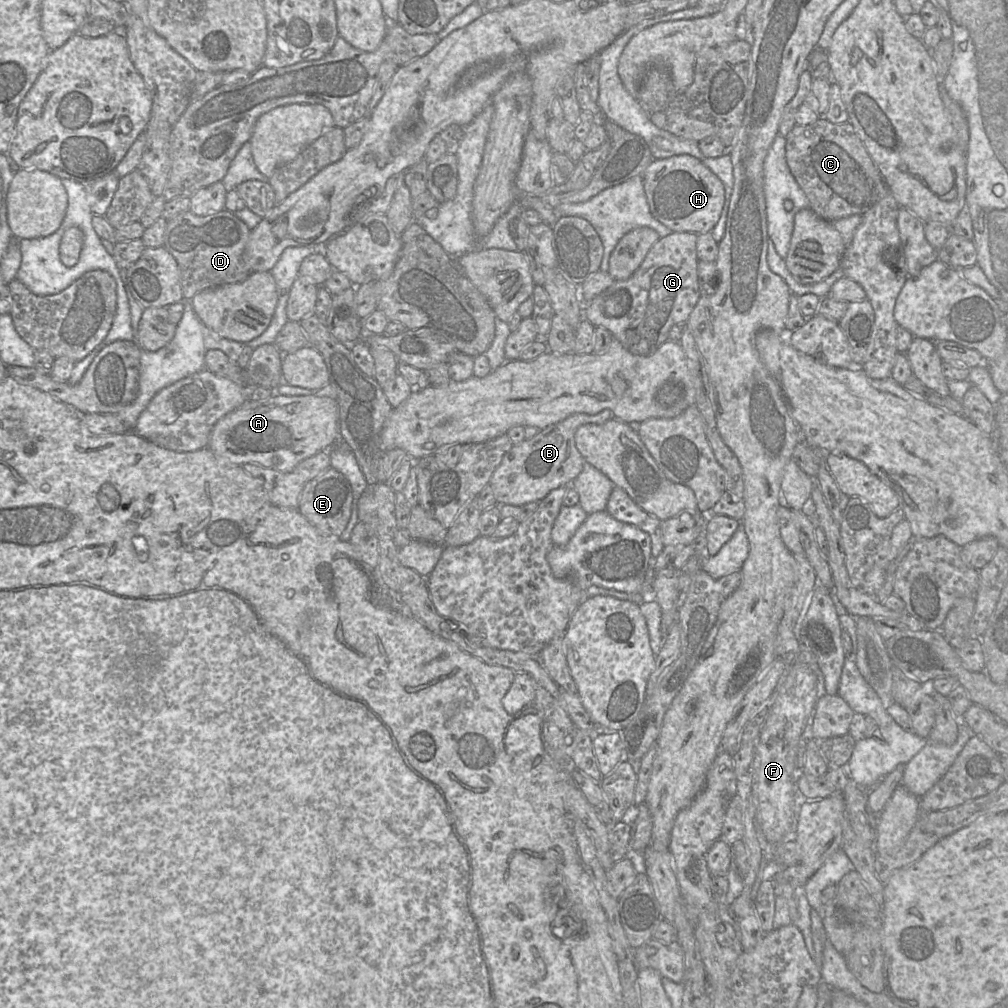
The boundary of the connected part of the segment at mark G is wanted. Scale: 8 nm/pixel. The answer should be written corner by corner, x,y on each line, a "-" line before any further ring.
672,233
660,238
638,269
626,280
616,280
602,293
584,304
585,320
608,329
627,350
639,356
651,355
669,340
675,325
686,324
701,298
698,280
698,235

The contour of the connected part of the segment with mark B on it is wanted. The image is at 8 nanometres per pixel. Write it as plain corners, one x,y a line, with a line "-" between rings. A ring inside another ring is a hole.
609,409
594,415
575,413
514,445
505,453
489,481
497,504
522,506
529,502
539,502
550,491
560,486
570,486
586,463
575,445
576,430
584,424
603,424
613,417

